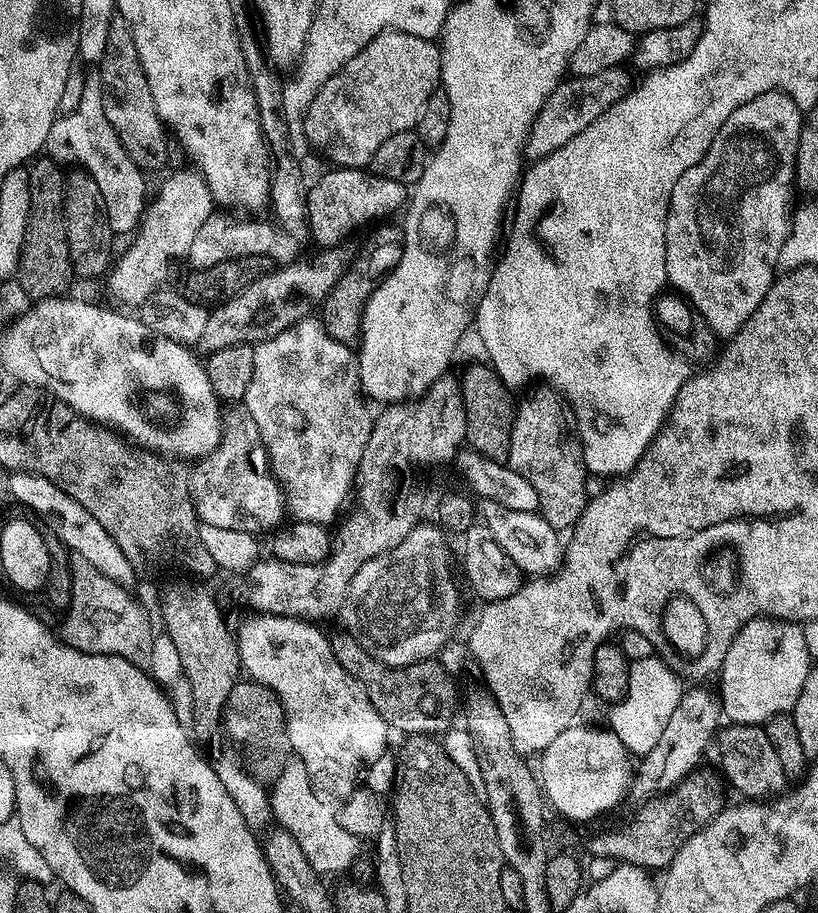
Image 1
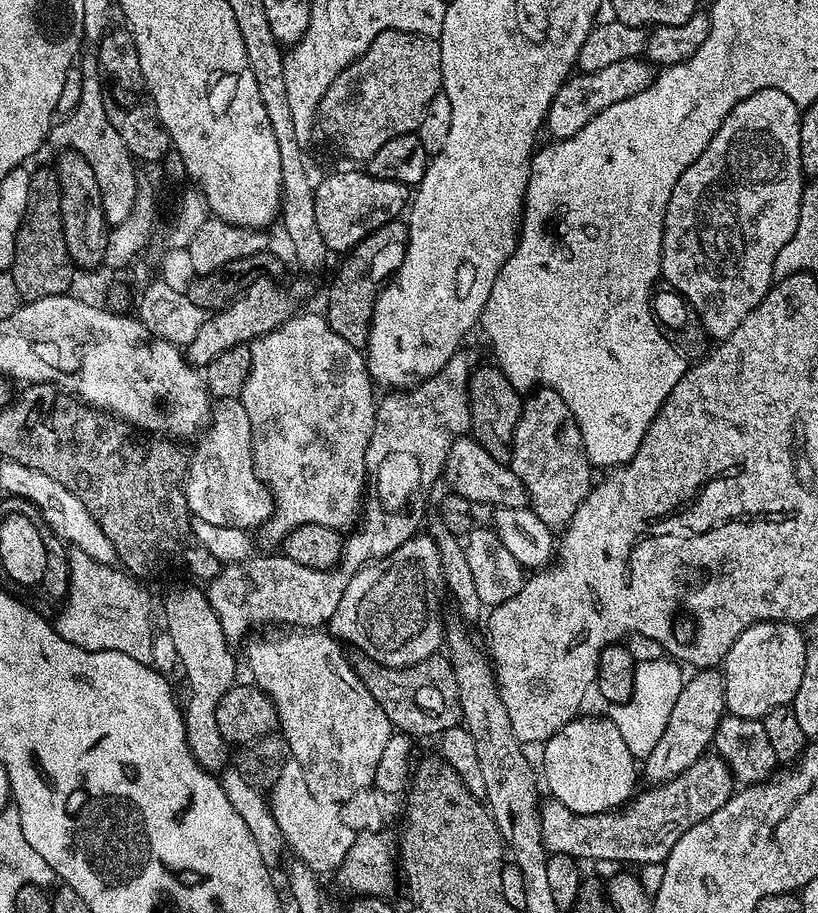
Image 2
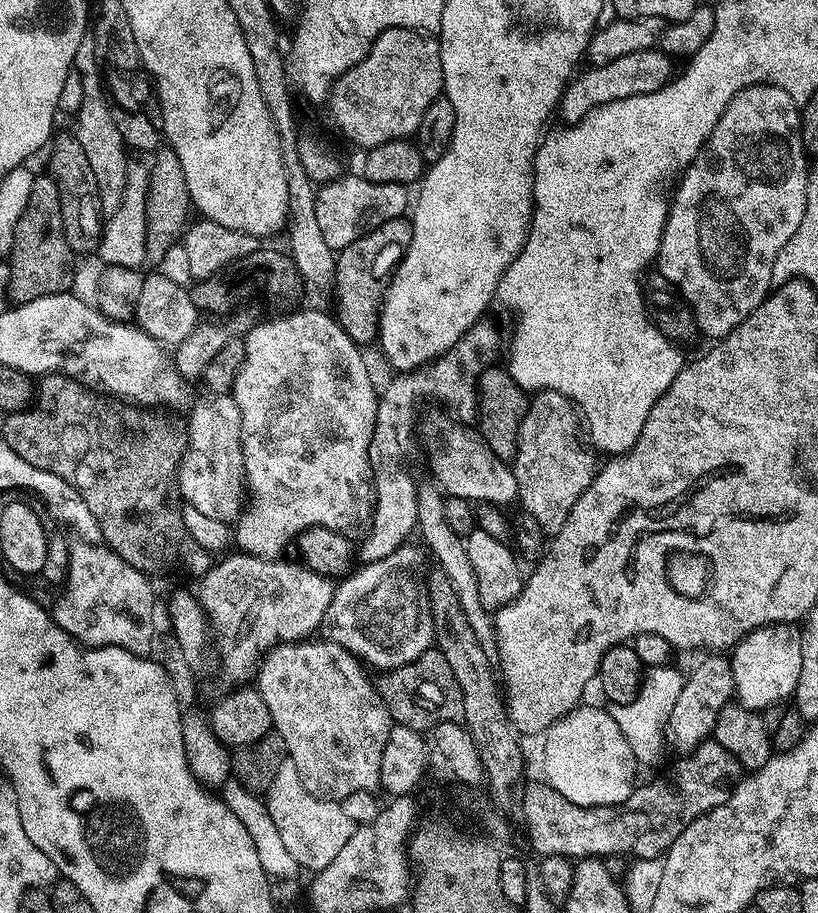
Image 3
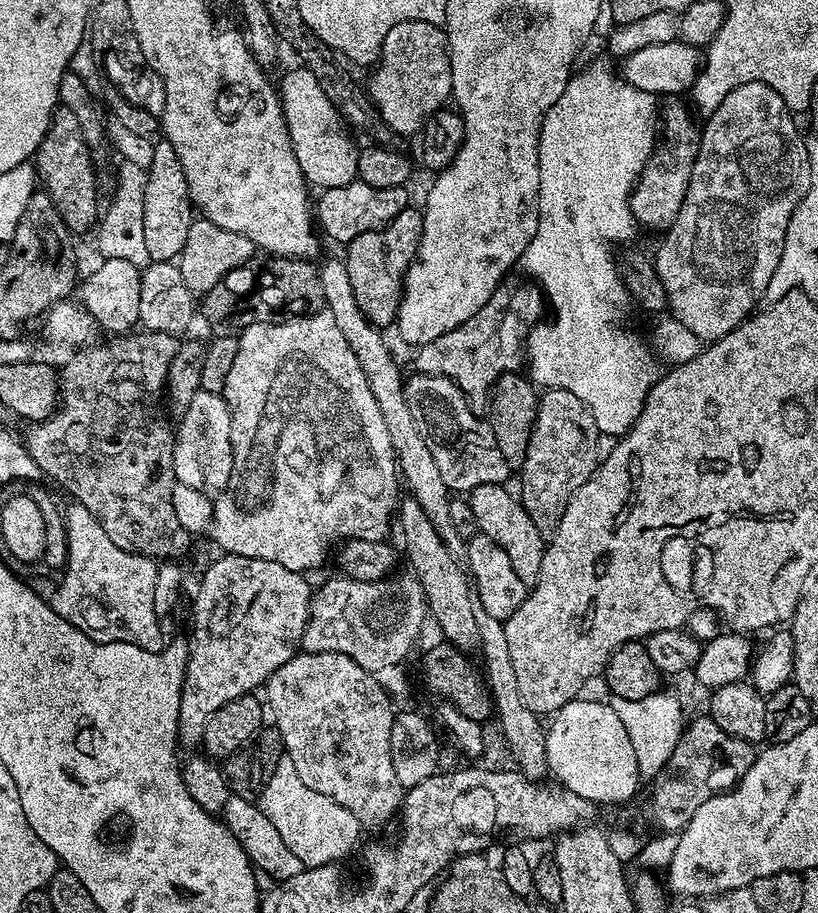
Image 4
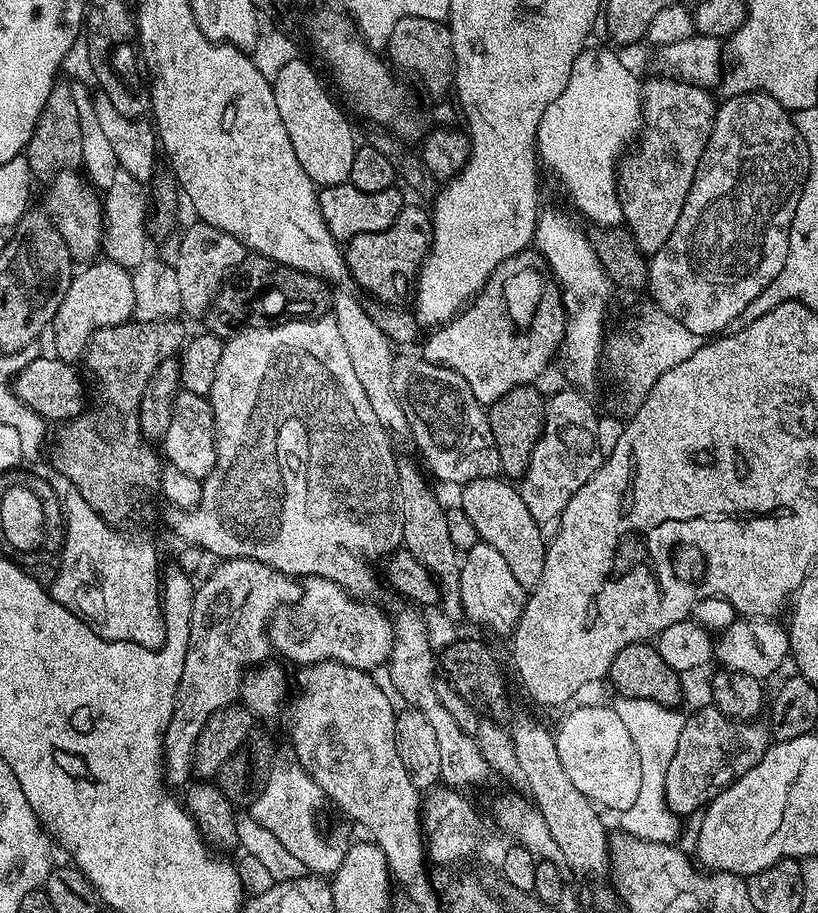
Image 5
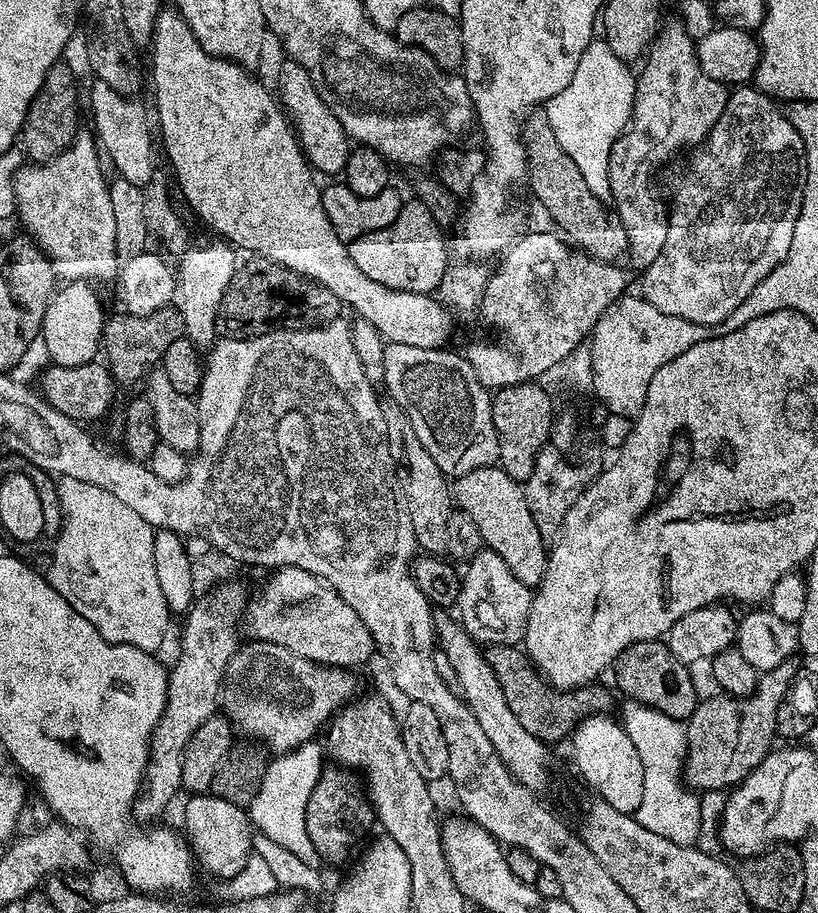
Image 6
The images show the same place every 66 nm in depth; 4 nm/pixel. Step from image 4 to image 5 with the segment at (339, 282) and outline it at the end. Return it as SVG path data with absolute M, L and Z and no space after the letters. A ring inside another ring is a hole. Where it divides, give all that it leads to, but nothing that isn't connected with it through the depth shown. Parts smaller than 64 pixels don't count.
M333 291L331 315L338 322L338 332L342 334L342 342L350 354L350 363L354 365L354 371L362 381L362 390L366 390L366 398L370 398L374 414L378 414L382 426L393 437L405 435L408 432L408 419L404 407L398 402L398 394L394 394L397 353L392 339L380 329L378 322L374 322L371 311L367 307L364 309L359 298L352 292Z

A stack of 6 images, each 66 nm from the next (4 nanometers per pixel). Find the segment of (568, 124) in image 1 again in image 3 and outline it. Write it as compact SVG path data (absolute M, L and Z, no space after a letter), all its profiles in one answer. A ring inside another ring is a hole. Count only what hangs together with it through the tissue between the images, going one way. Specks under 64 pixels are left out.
M653 50L638 54L625 54L622 58L614 58L614 62L589 67L587 69L589 72L582 73L581 71L565 88L558 105L559 115L564 115L565 121L569 123L576 123L599 104L609 104L614 100L657 92L659 88L664 88L668 81L673 79L672 63L674 63L673 57L667 52Z

